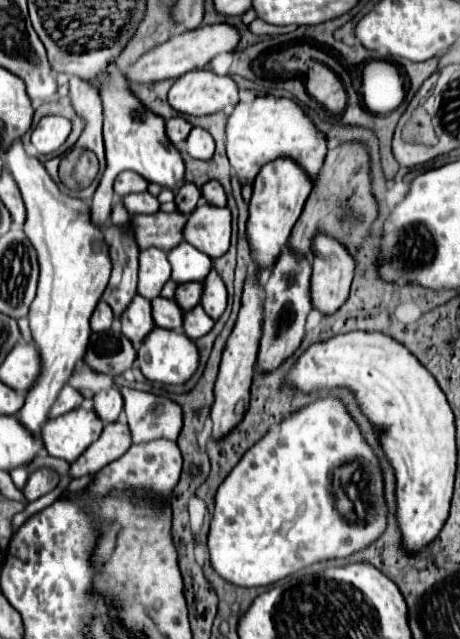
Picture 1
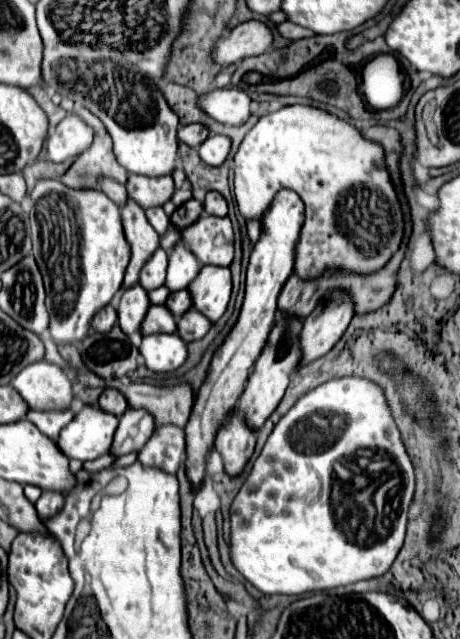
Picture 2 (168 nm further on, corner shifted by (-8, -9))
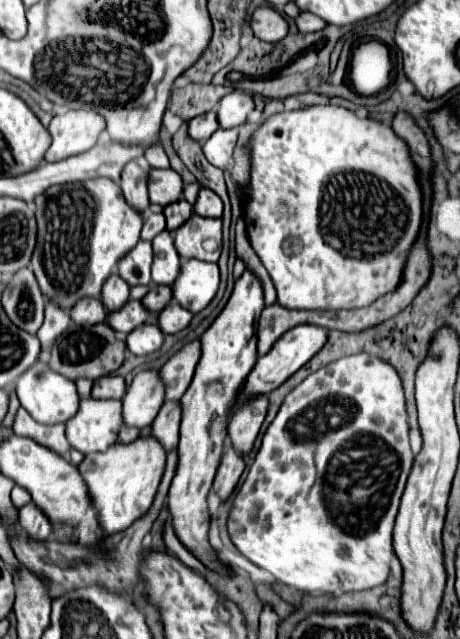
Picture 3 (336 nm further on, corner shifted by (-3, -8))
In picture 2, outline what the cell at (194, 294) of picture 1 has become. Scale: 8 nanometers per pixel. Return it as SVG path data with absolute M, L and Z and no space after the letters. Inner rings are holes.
M177 290L167 298L165 306L171 310L175 318L181 318L187 312L187 308L191 308L191 296L187 290Z

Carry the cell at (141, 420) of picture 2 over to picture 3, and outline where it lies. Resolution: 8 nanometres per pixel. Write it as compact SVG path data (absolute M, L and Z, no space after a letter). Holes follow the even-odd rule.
M142 371L134 377L132 385L128 387L124 399L122 399L122 417L126 427L144 429L152 423L152 419L158 415L160 407L164 405L164 385L158 379L158 371Z

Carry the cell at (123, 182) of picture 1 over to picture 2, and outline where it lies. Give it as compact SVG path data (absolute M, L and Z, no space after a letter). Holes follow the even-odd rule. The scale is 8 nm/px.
M129 174L127 182L127 194L137 200L143 208L163 206L167 200L171 200L175 192L173 178L169 174L165 176L141 176L141 174Z

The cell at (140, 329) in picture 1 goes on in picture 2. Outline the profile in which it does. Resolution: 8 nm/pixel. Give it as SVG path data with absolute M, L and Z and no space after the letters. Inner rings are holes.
M133 284L121 292L121 300L117 306L117 318L119 326L127 336L137 336L141 320L145 318L145 312L149 308L147 292L139 286Z

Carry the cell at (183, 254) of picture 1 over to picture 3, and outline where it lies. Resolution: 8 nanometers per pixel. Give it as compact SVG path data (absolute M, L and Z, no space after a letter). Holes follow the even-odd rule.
M162 231L154 241L154 263L152 263L152 283L154 285L174 285L182 269L182 259L174 249L174 239L168 231Z

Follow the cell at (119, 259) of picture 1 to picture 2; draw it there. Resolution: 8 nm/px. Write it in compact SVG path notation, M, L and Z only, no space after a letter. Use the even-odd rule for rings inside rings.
M127 198L121 214L123 214L125 236L131 244L131 262L127 266L123 280L123 288L129 288L137 284L137 272L141 270L141 264L145 264L145 260L159 246L159 234L153 230L153 226L145 216L145 210L135 200Z

